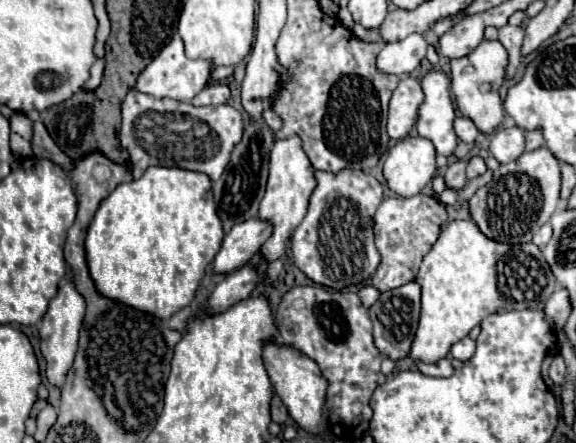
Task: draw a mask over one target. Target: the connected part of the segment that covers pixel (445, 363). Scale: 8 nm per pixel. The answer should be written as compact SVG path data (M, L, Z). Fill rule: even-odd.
M439 359L437 363L433 365L425 365L421 361L417 361L417 369L425 375L431 375L431 377L451 377L453 375L453 365L451 365L451 359Z

